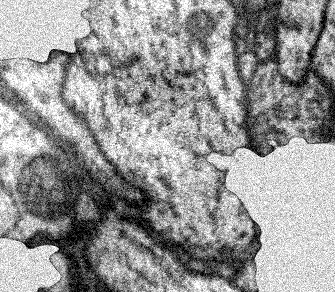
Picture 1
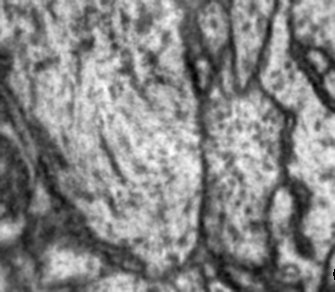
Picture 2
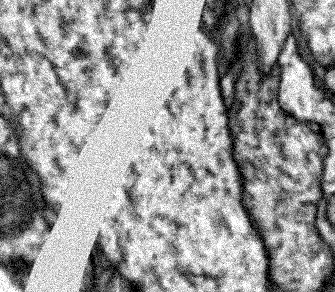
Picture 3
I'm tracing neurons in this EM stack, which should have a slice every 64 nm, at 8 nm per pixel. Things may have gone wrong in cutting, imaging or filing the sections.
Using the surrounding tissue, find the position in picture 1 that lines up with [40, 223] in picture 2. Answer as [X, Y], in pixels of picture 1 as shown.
[99, 223]

